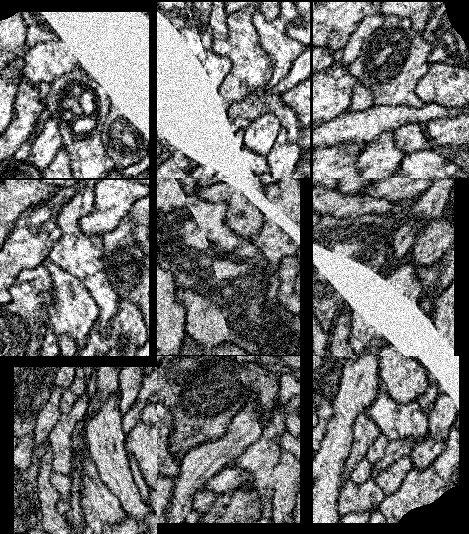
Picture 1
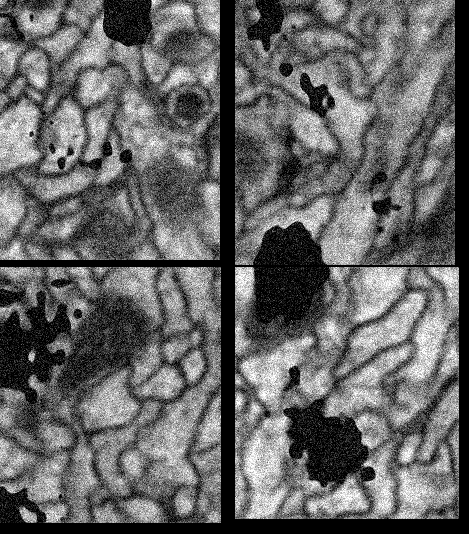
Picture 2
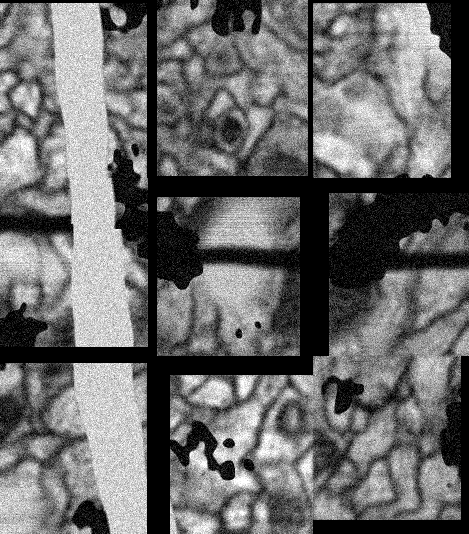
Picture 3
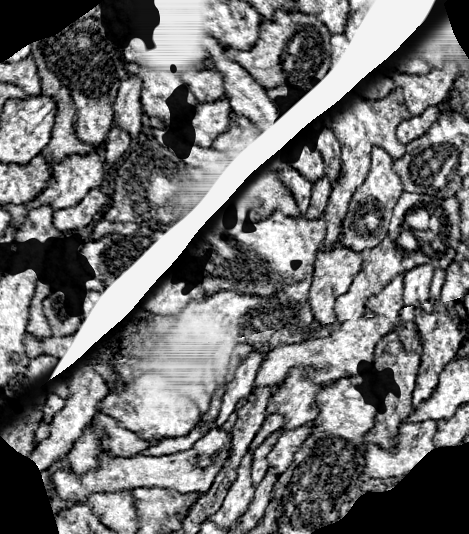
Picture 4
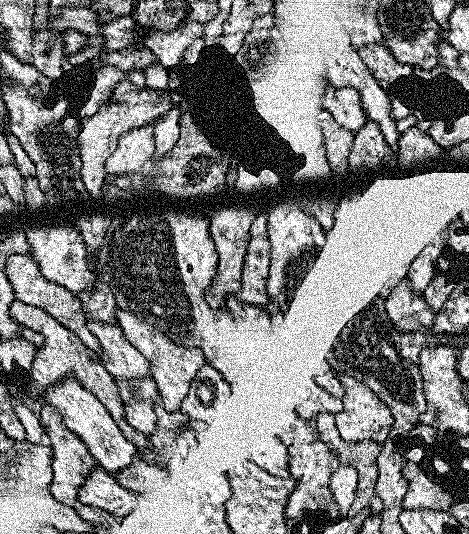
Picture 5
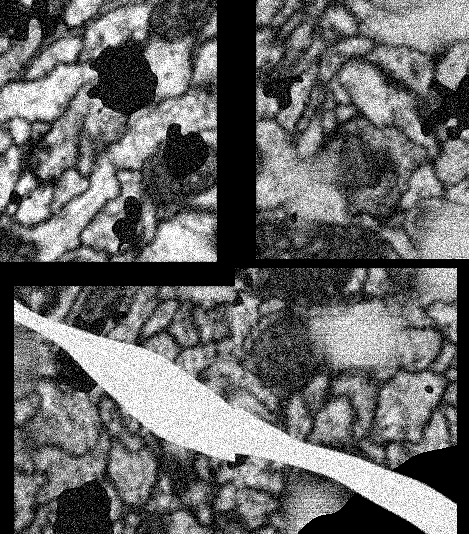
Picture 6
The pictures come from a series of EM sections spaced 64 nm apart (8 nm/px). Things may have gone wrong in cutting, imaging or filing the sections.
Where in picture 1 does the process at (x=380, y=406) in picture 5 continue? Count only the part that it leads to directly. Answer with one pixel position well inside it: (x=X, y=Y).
(x=326, y=94)

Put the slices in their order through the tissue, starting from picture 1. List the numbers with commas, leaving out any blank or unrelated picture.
1, 4, 6, 3, 2, 5

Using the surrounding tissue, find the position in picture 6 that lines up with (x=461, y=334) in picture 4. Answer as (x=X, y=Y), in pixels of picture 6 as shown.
(x=38, y=144)

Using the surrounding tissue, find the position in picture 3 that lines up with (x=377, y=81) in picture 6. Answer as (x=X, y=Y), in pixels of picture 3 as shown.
(x=356, y=137)

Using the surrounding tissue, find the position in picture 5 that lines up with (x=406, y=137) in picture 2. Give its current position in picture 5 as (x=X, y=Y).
(x=37, y=157)

